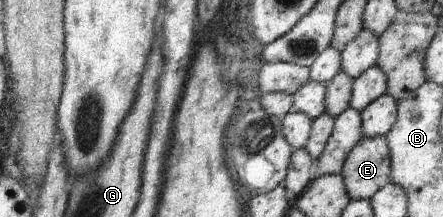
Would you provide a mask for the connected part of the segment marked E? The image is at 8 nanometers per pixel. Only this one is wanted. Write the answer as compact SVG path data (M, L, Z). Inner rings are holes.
M363 137L349 153L340 175L350 200L373 198L379 189L392 182L386 137Z

